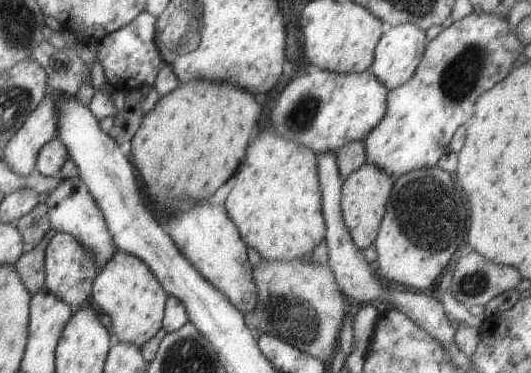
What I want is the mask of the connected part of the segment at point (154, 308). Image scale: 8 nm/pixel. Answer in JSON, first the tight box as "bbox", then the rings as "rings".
{"bbox":[91,249,169,347],"rings":[[[118,249],[111,261],[96,275],[91,299],[101,307],[101,311],[109,315],[112,323],[111,333],[116,335],[121,343],[143,347],[162,327],[169,294],[144,261]]]}

